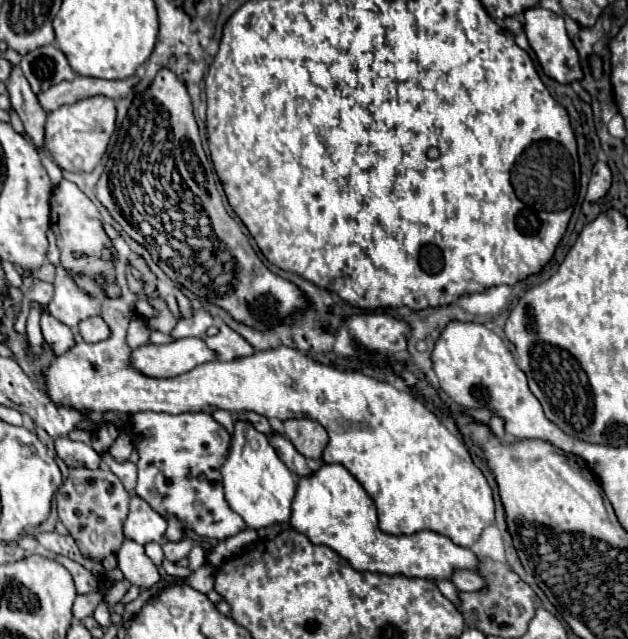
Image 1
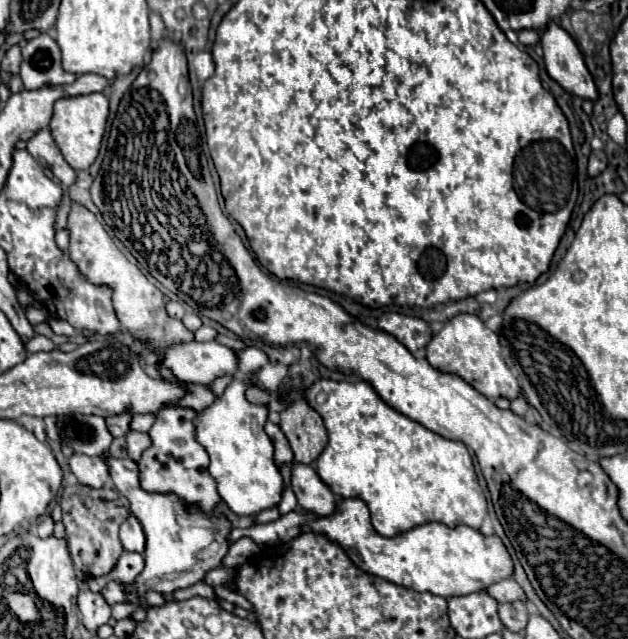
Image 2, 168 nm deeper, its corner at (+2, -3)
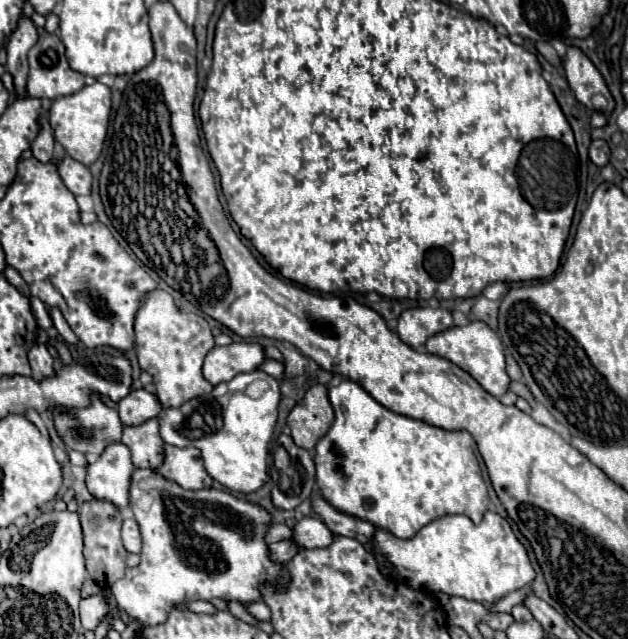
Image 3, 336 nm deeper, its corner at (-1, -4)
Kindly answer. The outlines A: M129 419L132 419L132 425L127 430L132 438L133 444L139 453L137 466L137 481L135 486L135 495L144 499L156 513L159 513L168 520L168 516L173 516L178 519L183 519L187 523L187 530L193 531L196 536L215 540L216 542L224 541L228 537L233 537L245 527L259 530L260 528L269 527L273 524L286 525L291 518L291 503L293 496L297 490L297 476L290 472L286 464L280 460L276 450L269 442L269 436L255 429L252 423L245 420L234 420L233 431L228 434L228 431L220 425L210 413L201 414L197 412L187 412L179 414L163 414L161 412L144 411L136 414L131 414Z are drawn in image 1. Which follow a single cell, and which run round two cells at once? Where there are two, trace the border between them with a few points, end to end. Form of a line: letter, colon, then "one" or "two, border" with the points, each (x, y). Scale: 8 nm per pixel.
A: two, border (231, 434), (227, 453), (219, 467), (223, 497), (227, 504), (247, 525)

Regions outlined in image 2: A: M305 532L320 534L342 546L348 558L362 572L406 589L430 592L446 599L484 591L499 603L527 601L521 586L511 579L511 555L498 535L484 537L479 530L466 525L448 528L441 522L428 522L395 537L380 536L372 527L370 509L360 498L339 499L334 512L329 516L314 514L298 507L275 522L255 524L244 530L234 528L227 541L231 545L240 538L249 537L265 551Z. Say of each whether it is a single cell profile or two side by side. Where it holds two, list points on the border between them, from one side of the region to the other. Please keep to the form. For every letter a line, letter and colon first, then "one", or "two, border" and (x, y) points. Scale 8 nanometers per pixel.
A: two, border (510, 577), (506, 576), (495, 581), (484, 590)

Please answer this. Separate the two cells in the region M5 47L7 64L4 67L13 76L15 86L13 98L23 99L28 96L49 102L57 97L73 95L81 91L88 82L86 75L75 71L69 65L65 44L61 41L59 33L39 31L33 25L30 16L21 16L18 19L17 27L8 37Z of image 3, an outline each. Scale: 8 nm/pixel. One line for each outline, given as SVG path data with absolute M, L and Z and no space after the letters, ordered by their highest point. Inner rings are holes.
M21 16L17 27L6 42L7 64L6 71L13 77L13 98L23 99L28 96L27 80L29 73L29 50L37 43L40 31L33 25L30 16Z
M40 31L37 43L29 50L28 64L30 68L27 80L28 97L49 102L57 99L57 97L73 95L73 93L81 91L88 82L86 75L75 71L69 65L66 58L65 44L61 41L57 32Z

